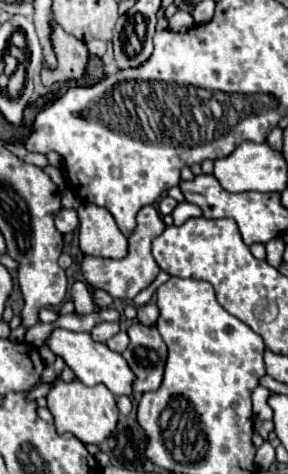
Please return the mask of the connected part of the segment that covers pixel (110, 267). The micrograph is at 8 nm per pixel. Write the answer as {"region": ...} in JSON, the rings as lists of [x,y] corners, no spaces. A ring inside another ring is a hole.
{"region":[[[145,205],[139,211],[139,215],[137,215],[137,229],[129,237],[129,253],[127,253],[127,257],[123,257],[119,261],[115,261],[115,259],[101,259],[101,257],[85,257],[83,263],[81,263],[81,271],[83,271],[85,281],[89,285],[93,285],[95,289],[107,291],[113,299],[131,301],[159,273],[159,265],[155,263],[155,259],[151,255],[151,241],[157,235],[161,235],[163,231],[165,231],[165,223],[163,223],[159,211],[153,205]]]}

